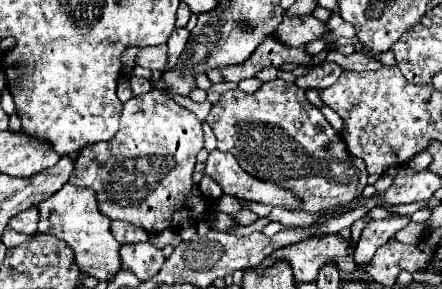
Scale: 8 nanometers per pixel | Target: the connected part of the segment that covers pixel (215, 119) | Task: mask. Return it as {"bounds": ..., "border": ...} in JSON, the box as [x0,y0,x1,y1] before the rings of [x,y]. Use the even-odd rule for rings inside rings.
{"bounds":[208,79,368,213],"border":[[[282,79],[264,83],[256,93],[248,95],[240,89],[226,91],[208,115],[208,125],[212,127],[218,139],[218,151],[228,151],[236,155],[240,167],[252,177],[262,181],[274,181],[282,189],[292,191],[300,201],[302,209],[308,213],[320,213],[338,203],[348,203],[362,195],[362,189],[368,185],[366,163],[354,157],[336,129],[326,121],[320,109],[316,109],[308,99],[306,91],[296,83],[286,83]]]}

